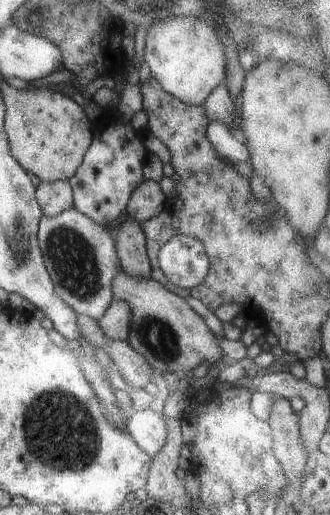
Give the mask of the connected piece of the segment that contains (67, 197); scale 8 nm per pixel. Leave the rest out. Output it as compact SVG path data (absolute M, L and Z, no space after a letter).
M68 181L41 182L36 188L38 203L46 217L53 218L73 208L73 191Z

